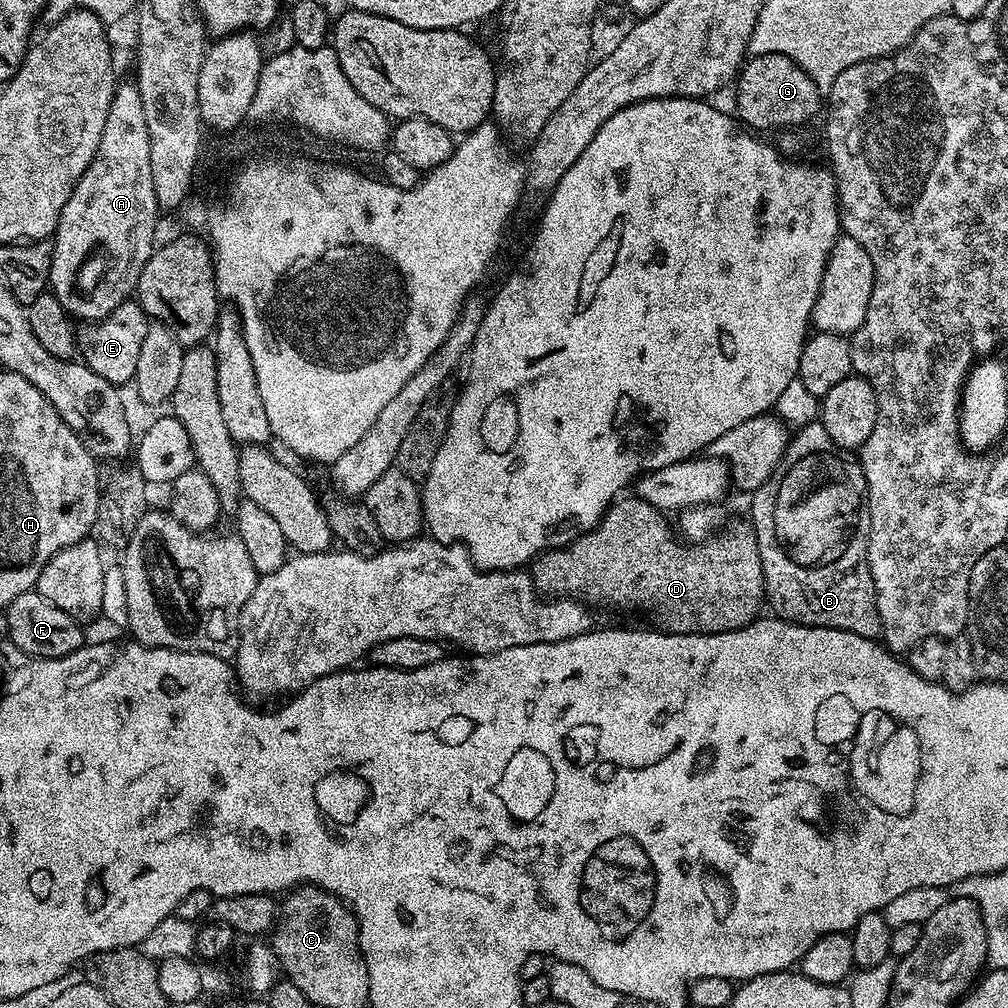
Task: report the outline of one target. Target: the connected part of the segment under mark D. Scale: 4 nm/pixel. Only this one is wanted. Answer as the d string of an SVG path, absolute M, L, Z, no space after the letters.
M639 498L624 499L617 499L604 513L603 520L574 542L562 548L549 548L531 561L532 584L541 596L579 600L585 606L597 604L600 608L617 608L620 612L645 612L669 634L692 632L696 636L709 636L729 632L744 628L761 615L760 603L763 605L766 600L764 571L751 523L729 523L719 534L689 546L677 539L674 532L672 537L661 509Z

